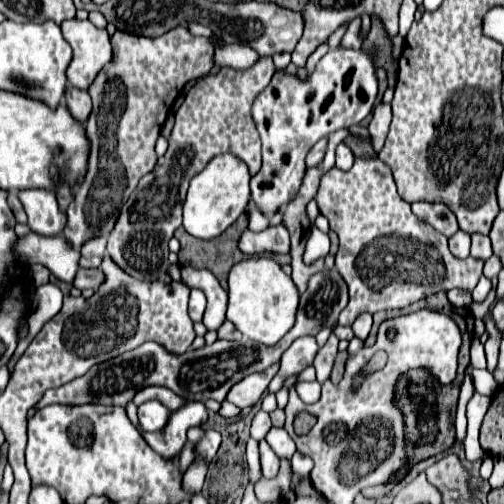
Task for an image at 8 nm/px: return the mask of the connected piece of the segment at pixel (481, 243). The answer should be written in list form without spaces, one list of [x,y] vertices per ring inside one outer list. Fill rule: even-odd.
[[[481,233],[471,235],[471,255],[479,259],[489,259],[493,255],[491,241],[487,235],[481,235]]]

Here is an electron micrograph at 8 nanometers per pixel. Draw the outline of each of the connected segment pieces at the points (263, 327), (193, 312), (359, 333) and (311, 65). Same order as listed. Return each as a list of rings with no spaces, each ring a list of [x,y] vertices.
[[[251,257],[229,271],[229,307],[227,319],[247,337],[263,345],[275,345],[293,325],[299,307],[297,285],[283,269],[267,257]]]
[[[191,289],[191,299],[189,299],[189,317],[193,321],[201,321],[205,311],[205,295],[199,289]]]
[[[363,313],[363,315],[359,315],[355,319],[355,323],[351,327],[355,331],[355,337],[359,337],[359,339],[365,341],[367,335],[369,335],[369,331],[371,331],[371,325],[373,325],[373,315],[371,313]]]
[[[323,43],[323,45],[319,45],[319,47],[309,55],[309,59],[307,59],[307,71],[309,71],[309,73],[315,69],[317,61],[319,61],[327,51],[329,51],[329,45],[327,45],[327,43]]]

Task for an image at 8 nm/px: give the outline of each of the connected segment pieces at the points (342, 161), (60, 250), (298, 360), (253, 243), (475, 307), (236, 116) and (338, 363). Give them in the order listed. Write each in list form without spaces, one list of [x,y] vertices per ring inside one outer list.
[[[339,143],[339,147],[337,147],[337,167],[341,169],[341,171],[349,171],[351,169],[351,165],[353,165],[353,151],[345,145],[345,143]]]
[[[29,233],[19,239],[17,251],[23,263],[41,263],[49,267],[57,279],[65,283],[75,281],[75,273],[79,271],[79,251],[73,249],[63,235],[43,237]]]
[[[299,337],[281,357],[279,361],[279,373],[273,377],[273,381],[269,383],[269,393],[276,393],[277,407],[284,409],[287,405],[287,397],[283,395],[283,383],[293,377],[299,375],[303,369],[307,369],[309,365],[313,365],[313,359],[319,351],[319,345],[315,341],[315,337]]]
[[[283,225],[267,227],[261,233],[251,233],[249,229],[241,235],[239,249],[247,255],[263,253],[289,253],[289,233]]]
[[[493,289],[490,291],[489,295],[487,296],[487,299],[485,301],[478,303],[473,301],[469,305],[469,310],[471,311],[472,315],[475,319],[483,319],[488,312],[489,307],[494,302],[496,297],[496,290]]]
[[[263,55],[249,69],[221,67],[217,75],[197,79],[185,95],[181,109],[175,113],[175,127],[169,139],[169,149],[159,157],[157,167],[139,181],[129,201],[109,235],[107,253],[131,277],[139,281],[159,281],[169,267],[167,243],[175,229],[181,227],[183,201],[189,181],[205,169],[219,153],[231,152],[249,165],[251,175],[261,167],[261,139],[251,119],[253,99],[265,89],[275,73],[273,59]]]
[[[347,350],[343,352],[338,352],[332,372],[331,372],[331,376],[330,376],[330,379],[334,384],[338,384],[341,381],[347,358],[348,358]]]

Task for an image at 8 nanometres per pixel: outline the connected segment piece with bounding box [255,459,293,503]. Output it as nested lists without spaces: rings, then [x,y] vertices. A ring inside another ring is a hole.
[[[281,459],[281,467],[279,467],[279,475],[273,479],[261,479],[255,485],[255,495],[259,501],[267,501],[267,503],[282,500],[285,493],[289,491],[289,483],[293,477],[293,469],[291,469],[291,461],[283,461]]]

